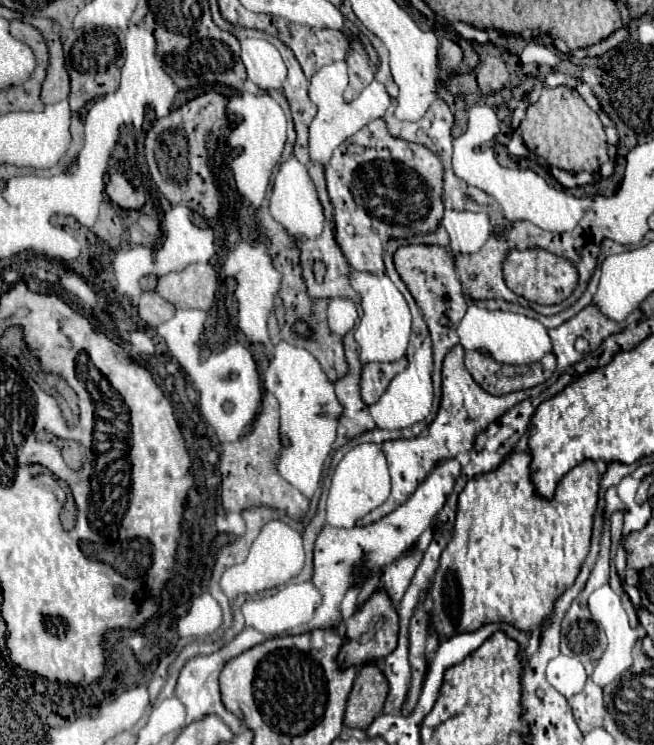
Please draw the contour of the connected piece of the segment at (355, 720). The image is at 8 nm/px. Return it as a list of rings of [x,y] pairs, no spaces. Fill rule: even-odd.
[[[368,663],[354,679],[354,687],[348,697],[344,725],[352,729],[368,729],[368,725],[380,715],[388,695],[388,681],[376,663]]]

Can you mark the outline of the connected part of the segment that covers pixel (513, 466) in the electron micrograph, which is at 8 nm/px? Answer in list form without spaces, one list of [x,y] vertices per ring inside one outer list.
[[[516,453],[510,455],[502,461],[502,465],[492,471],[492,473],[484,473],[478,475],[474,479],[468,481],[468,485],[464,487],[464,491],[460,493],[458,499],[458,513],[456,513],[456,523],[452,529],[452,541],[448,543],[448,547],[442,553],[440,559],[440,567],[436,571],[436,577],[432,581],[432,589],[430,589],[430,597],[432,597],[432,609],[430,609],[430,621],[436,627],[436,637],[438,639],[448,639],[454,637],[462,631],[476,631],[478,627],[486,625],[486,623],[508,623],[520,631],[532,633],[532,631],[542,631],[544,625],[550,623],[550,617],[554,613],[554,603],[558,599],[558,595],[562,595],[562,591],[566,591],[566,587],[570,587],[574,583],[574,579],[578,577],[578,571],[582,569],[582,563],[590,551],[590,533],[592,533],[592,519],[596,513],[596,503],[598,503],[598,483],[600,483],[600,475],[596,469],[594,461],[584,461],[578,467],[574,467],[556,487],[556,495],[554,499],[542,499],[536,491],[534,485],[530,481],[530,453]]]

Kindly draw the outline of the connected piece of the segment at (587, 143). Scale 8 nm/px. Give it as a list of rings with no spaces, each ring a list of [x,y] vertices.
[[[560,85],[556,89],[544,87],[540,99],[528,107],[526,119],[520,123],[520,129],[526,147],[534,155],[542,157],[548,165],[564,169],[568,173],[598,173],[600,165],[610,159],[604,125],[578,95],[578,91],[568,89],[566,85]]]

